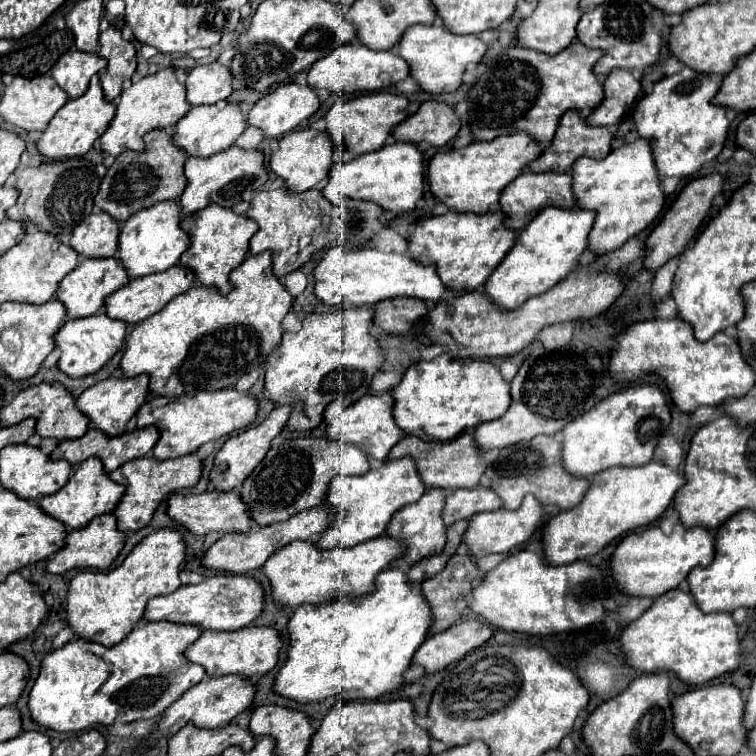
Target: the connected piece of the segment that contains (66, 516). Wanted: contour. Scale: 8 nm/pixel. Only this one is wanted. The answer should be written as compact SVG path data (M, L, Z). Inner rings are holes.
M87 458L85 462L81 462L75 468L69 482L57 494L41 498L39 506L53 518L67 524L69 528L83 528L91 518L105 514L105 512L113 512L117 508L119 500L123 498L123 494L125 494L125 486L117 484L109 478L109 474L103 470L103 464L99 462L99 458Z

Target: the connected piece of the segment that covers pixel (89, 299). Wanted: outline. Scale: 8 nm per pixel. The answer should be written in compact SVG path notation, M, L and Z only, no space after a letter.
M85 258L79 262L79 266L73 272L69 272L61 280L57 298L65 304L69 318L83 318L101 312L105 306L105 298L127 284L129 278L127 274L123 274L123 266L119 266L117 258Z

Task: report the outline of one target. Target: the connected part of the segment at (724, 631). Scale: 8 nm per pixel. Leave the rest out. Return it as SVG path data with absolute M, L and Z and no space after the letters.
M679 588L659 596L639 620L631 622L621 632L621 646L631 666L645 672L671 670L679 680L695 686L739 668L745 658L731 612L705 614L693 596Z

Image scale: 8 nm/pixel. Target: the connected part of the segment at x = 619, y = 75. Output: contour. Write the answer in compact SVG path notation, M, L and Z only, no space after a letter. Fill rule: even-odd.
M613 70L603 82L605 98L587 118L591 126L615 126L631 112L637 96L641 94L641 82L631 70Z

